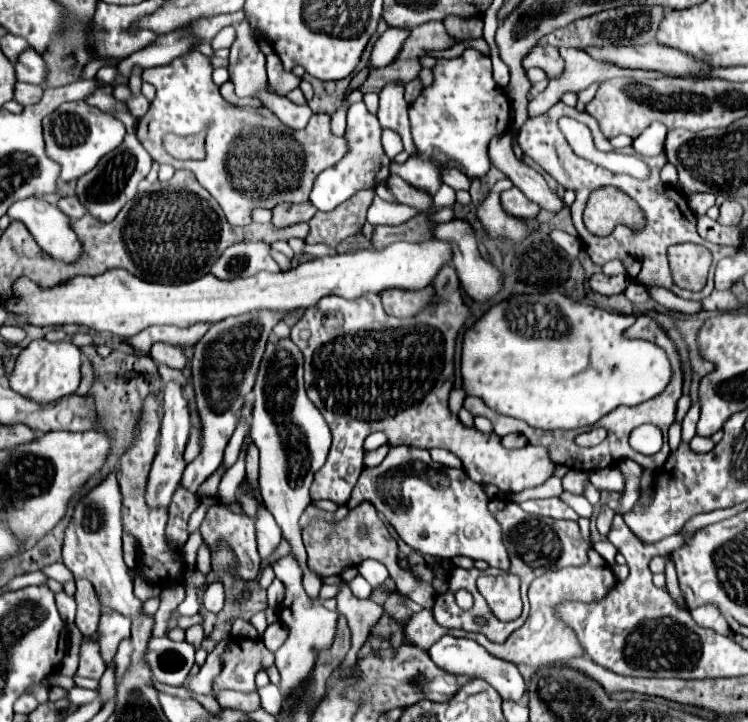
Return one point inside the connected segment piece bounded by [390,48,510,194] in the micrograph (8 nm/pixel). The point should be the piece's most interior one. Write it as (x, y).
(453, 120)

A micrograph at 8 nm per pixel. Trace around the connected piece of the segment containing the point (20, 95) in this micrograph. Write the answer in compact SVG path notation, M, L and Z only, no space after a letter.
M16 82L16 86L14 86L14 100L16 100L18 104L22 104L22 106L36 104L36 102L40 102L42 92L44 92L44 88L40 88L40 86Z

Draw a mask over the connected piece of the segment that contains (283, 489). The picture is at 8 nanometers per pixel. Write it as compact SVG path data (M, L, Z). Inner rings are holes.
M290 338L266 346L254 394L256 400L254 400L250 436L254 438L254 444L260 450L258 482L260 482L262 500L276 518L278 526L282 528L284 538L290 542L292 554L300 560L304 568L304 580L302 580L304 590L308 592L308 596L318 596L322 582L306 566L306 550L302 544L298 520L300 514L310 504L308 488L312 484L312 476L326 462L332 434L320 410L306 396L304 378L302 378L302 352Z

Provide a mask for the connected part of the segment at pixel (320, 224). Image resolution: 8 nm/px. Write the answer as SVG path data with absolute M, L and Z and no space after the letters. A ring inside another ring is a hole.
M362 190L344 204L336 206L332 214L314 214L314 218L308 222L310 234L306 236L306 242L338 246L344 238L358 234L366 222L366 210L372 204L372 198L374 190Z

